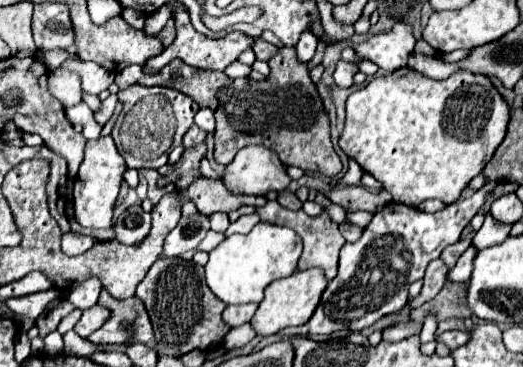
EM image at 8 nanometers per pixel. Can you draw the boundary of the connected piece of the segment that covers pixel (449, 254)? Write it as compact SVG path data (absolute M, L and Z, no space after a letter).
M471 231L469 235L461 237L455 245L447 247L447 249L441 253L441 259L447 263L447 267L453 267L453 265L455 265L455 261L459 259L459 255L461 255L461 253L465 253L465 249L471 245L471 239L473 239L473 231Z

